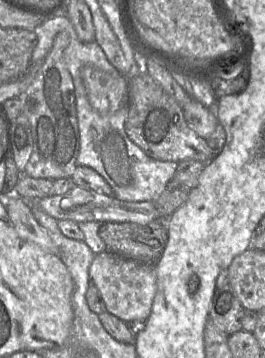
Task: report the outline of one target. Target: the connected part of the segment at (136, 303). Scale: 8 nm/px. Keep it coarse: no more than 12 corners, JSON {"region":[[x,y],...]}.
{"region":[[105,251],[89,267],[108,313],[146,321],[154,264]]}

